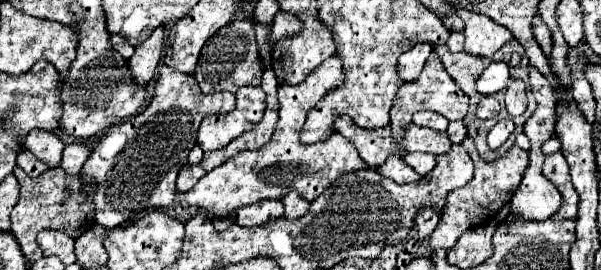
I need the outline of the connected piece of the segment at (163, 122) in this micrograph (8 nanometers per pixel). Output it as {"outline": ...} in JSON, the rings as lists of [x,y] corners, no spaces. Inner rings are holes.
{"outline":[[[163,66],[149,106],[131,120],[111,126],[81,170],[83,180],[97,184],[95,222],[105,228],[117,228],[147,208],[173,206],[177,196],[175,180],[179,170],[187,164],[189,150],[197,142],[201,120],[205,114],[227,114],[233,108],[233,94],[201,94],[191,74]]]}

